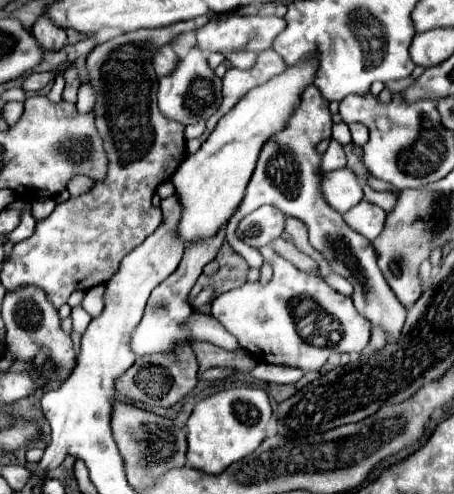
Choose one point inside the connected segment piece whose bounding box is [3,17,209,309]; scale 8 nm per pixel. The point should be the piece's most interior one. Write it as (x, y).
(80, 245)

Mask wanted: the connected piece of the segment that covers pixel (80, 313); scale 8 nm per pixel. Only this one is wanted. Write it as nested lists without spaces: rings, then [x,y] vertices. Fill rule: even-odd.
[[[75,307],[71,311],[70,317],[73,321],[73,331],[77,331],[77,333],[83,333],[83,329],[87,329],[87,325],[91,321],[91,315],[83,307]]]

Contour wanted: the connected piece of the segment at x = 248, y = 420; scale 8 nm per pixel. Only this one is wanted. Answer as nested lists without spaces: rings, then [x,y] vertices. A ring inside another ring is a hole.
[[[231,387],[231,389],[219,391],[203,401],[199,401],[187,421],[187,441],[189,441],[187,463],[193,469],[201,469],[207,475],[219,475],[231,463],[251,455],[259,447],[259,443],[265,439],[265,427],[267,427],[269,419],[271,419],[269,397],[259,387]]]

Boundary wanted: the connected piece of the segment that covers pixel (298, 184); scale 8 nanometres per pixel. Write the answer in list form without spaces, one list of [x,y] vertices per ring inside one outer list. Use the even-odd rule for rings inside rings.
[[[315,85],[307,87],[301,99],[299,109],[295,111],[295,117],[291,117],[287,129],[283,129],[279,135],[271,139],[273,145],[265,145],[255,173],[247,185],[247,193],[243,199],[243,205],[235,211],[235,217],[231,217],[233,223],[239,223],[243,215],[251,213],[263,203],[275,205],[281,209],[285,215],[301,219],[307,229],[309,229],[309,243],[329,261],[331,269],[339,275],[343,275],[351,285],[355,287],[353,291],[353,303],[357,311],[369,319],[369,323],[377,329],[381,329],[387,335],[387,343],[397,341],[401,337],[401,329],[405,323],[407,309],[399,303],[391,287],[387,285],[383,273],[377,267],[377,257],[371,247],[371,243],[355,233],[353,229],[347,227],[343,221],[341,213],[337,213],[333,207],[327,205],[321,193],[321,175],[319,175],[319,161],[321,155],[315,153],[315,147],[319,141],[331,137],[331,111],[329,111],[329,101],[321,97],[319,89]],[[269,157],[275,161],[277,157],[285,159],[289,167],[269,167]]]

